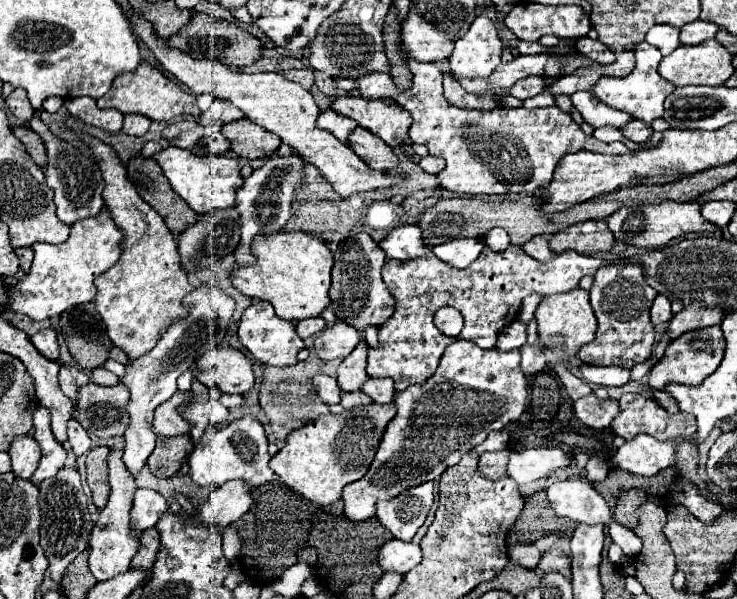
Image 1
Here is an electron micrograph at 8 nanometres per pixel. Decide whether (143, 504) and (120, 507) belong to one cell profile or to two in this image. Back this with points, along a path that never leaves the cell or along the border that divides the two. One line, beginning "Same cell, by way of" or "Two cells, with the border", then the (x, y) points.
Two cells, with the border (139, 488), (135, 492), (135, 495), (133, 496), (133, 505), (129, 524), (131, 536), (133, 538), (139, 538)

